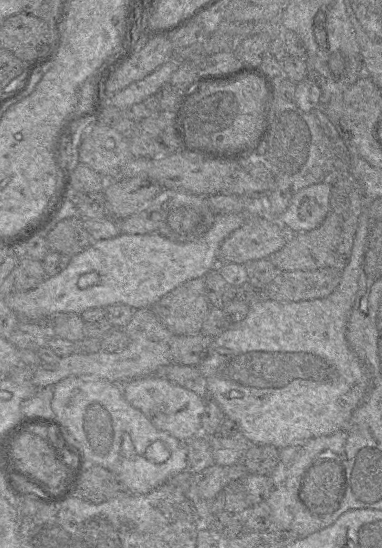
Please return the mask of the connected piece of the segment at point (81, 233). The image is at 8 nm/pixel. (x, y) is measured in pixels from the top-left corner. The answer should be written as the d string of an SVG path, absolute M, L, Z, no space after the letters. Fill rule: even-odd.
M75 216L63 219L46 234L50 251L74 256L93 242L92 237L83 226L83 219Z

